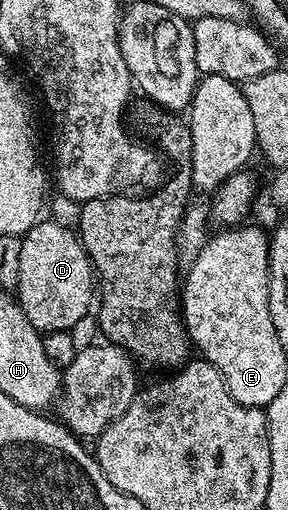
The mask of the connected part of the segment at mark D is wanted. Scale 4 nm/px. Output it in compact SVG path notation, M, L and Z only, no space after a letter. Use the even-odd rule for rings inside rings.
M39 221L31 231L21 236L20 277L16 288L17 303L24 309L28 321L40 333L51 331L70 331L85 315L91 314L96 299L96 272L88 253L82 247L82 241L73 230L62 223Z

